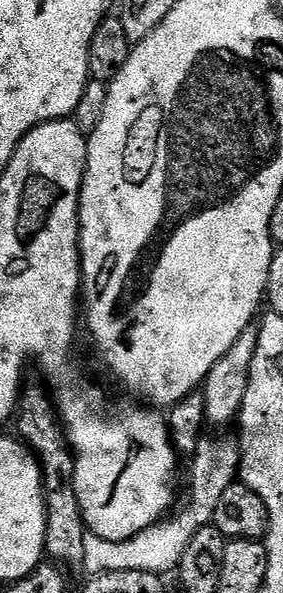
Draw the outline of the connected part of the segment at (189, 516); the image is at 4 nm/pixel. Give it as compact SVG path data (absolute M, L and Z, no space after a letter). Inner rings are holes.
M208 434L198 442L196 453L190 460L192 473L188 476L188 501L185 502L184 508L175 509L171 519L142 530L132 540L107 540L88 535L84 549L83 571L88 572L89 577L101 576L103 572L142 570L165 574L164 572L170 571L171 568L172 571L179 569L182 554L186 554L186 546L190 546L190 538L194 538L198 530L212 523L214 509L218 506L222 494L232 484L237 483L240 475L239 443L233 437L231 440L230 437L224 436L228 434L212 435L216 436Z

